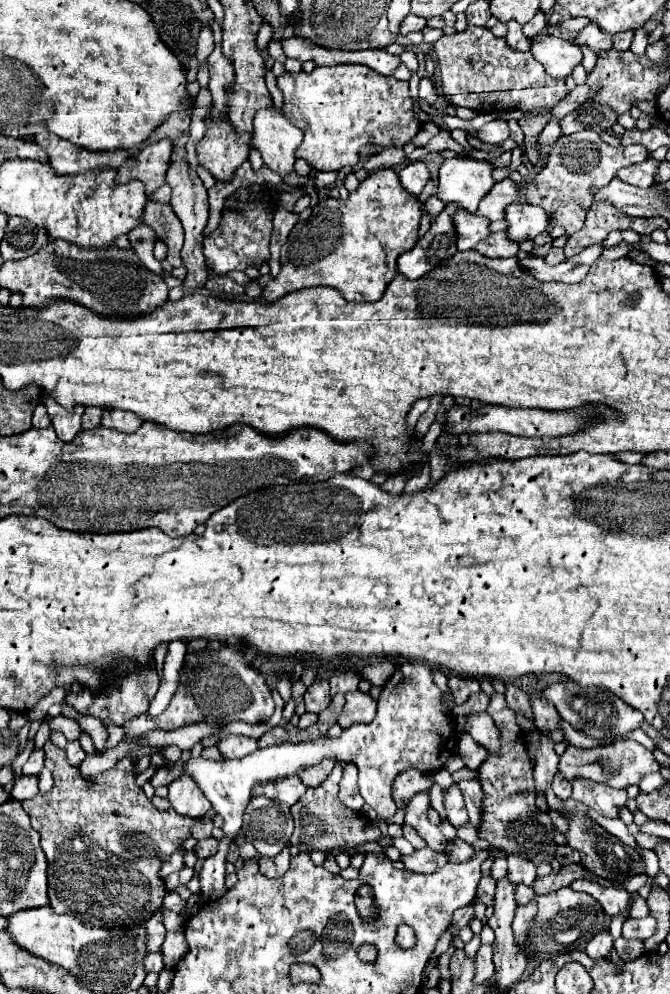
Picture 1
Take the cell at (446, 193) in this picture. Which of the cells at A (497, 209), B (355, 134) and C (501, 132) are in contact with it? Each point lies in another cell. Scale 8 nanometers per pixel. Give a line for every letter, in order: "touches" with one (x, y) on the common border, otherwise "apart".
A: touches (483, 196)
B: apart
C: apart

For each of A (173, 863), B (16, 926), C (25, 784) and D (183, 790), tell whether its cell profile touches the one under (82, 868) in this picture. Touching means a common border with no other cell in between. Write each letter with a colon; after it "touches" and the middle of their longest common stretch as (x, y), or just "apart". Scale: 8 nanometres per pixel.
A: touches (163, 861)
B: touches (78, 917)
C: touches (30, 798)
D: touches (183, 815)

